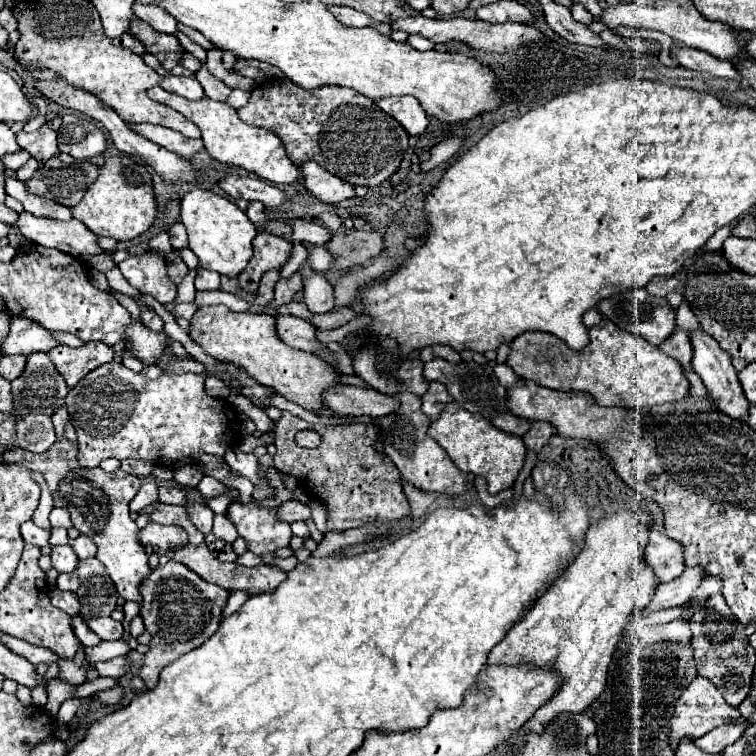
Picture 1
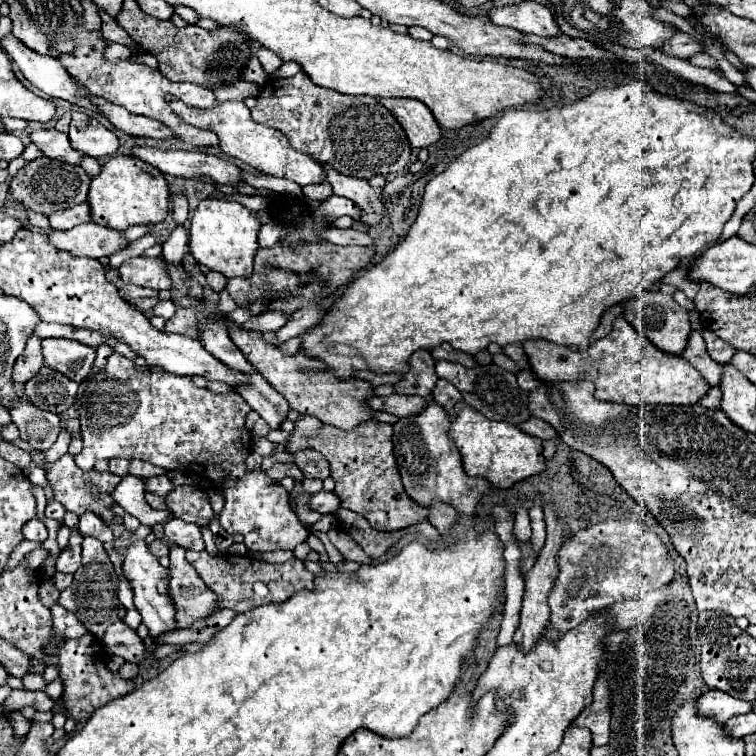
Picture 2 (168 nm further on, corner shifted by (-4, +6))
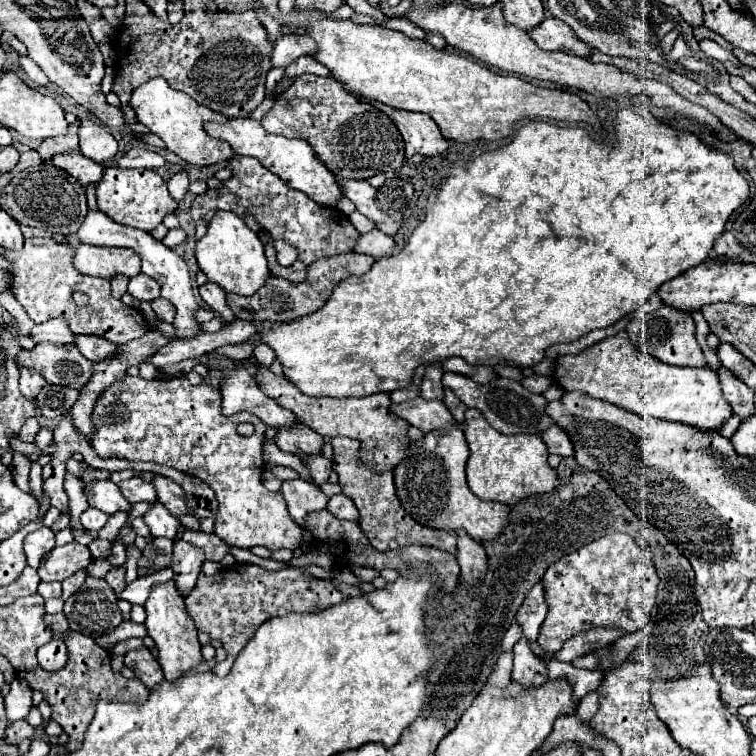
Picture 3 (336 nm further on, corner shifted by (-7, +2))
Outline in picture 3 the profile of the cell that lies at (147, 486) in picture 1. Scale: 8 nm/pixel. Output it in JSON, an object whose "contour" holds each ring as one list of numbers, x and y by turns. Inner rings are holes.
{"contour":[[153,502,151,508,141,516,143,522,149,526,151,534,157,536,165,536,165,538,175,538,177,530,179,530,179,522,177,518,173,518,169,514,169,510,165,510,165,506,161,502]]}

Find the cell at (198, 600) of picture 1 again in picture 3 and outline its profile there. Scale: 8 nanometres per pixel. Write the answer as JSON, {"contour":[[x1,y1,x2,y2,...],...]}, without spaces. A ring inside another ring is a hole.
{"contour":[[183,540,175,542,171,568,175,572,175,584,181,594,187,596,195,588,203,560,205,560,205,556,193,544,187,544]]}

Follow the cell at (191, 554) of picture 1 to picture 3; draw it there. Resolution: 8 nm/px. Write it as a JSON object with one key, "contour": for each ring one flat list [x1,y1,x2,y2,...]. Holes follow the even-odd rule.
{"contour":[[233,564,229,568,221,568,213,576,201,572,197,588,185,598,185,608,199,632,209,634,213,640,223,644,227,660,219,662,213,672,217,676,225,676,231,670,237,654,243,650,243,644,267,618,285,616,291,612,317,612,341,600,345,600,345,596,331,582,313,576,305,578,299,568,269,572,255,564]]}

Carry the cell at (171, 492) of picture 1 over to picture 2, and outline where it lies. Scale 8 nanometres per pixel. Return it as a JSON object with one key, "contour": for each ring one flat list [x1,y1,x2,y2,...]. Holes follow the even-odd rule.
{"contour":[[152,476,144,482,144,488,146,488,146,492,166,496,170,490,174,490,174,484,166,476]]}

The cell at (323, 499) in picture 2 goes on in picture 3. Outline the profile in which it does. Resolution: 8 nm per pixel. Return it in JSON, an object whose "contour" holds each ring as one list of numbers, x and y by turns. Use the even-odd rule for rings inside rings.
{"contour":[[337,494,337,496,329,498,327,512,331,512,333,516,337,516,341,520,357,520,359,518,359,512,357,512,355,504,345,494]]}

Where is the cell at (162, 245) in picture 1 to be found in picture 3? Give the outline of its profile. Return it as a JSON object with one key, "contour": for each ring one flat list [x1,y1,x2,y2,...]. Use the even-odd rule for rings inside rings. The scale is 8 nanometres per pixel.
{"contour":[[77,244,73,254,73,266,81,274,101,276,111,280,117,274,133,276,141,272,141,258,131,248,109,248,109,246,91,246]]}

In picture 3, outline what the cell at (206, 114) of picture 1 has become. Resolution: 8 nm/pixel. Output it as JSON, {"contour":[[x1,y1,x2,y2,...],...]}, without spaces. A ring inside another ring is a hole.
{"contour":[[229,118,227,122,205,122,203,128,209,136,229,142,229,146,233,148,235,154,257,158,267,170,271,170,275,176,279,176,289,188,307,194,311,200,315,200,321,206,333,208,337,198,341,196,341,186,337,186,335,176,323,166,323,162,317,160,311,146,305,144,303,140,267,134,263,130,263,126,253,118]]}

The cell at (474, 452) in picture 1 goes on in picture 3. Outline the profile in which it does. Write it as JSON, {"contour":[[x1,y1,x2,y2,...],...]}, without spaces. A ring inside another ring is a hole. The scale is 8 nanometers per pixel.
{"contour":[[467,408,463,432,469,444,467,482,473,494,483,500,513,504,531,494,543,494,557,486,557,472,547,464,547,446,537,434,501,434,489,426,481,410]]}

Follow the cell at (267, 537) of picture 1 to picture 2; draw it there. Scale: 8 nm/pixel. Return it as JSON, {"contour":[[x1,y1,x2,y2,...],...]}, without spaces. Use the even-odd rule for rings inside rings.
{"contour":[[112,354,106,368,88,382,82,396,80,424,84,448,74,460,82,470,92,470,98,460,140,458,164,470,180,470,208,478,224,494,226,504,218,518,228,534,242,534,248,550,294,550,308,538,310,530,294,516,284,486,274,484,262,470,246,468,246,456,252,452,252,434,244,426,248,412,250,406,240,394,212,394,206,388,198,388,190,376,150,370,138,372,132,360,122,354]]}

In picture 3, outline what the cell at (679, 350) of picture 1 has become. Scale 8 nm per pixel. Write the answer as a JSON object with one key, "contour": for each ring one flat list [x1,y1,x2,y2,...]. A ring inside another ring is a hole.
{"contour":[[721,366,717,370,717,374,719,374,719,384,721,384,721,390,723,390,723,396,731,404,733,412,739,414,741,418,753,414,755,412,755,406,753,406,753,390,749,390,749,386,745,386,725,366]]}

